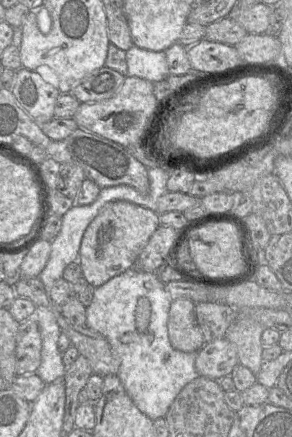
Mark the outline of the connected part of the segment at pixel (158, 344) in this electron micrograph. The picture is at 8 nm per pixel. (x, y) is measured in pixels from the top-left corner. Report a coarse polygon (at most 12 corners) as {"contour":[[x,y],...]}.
{"contour":[[132,267],[96,287],[86,326],[119,354],[136,407],[165,418],[199,377],[170,344],[171,302]]}

